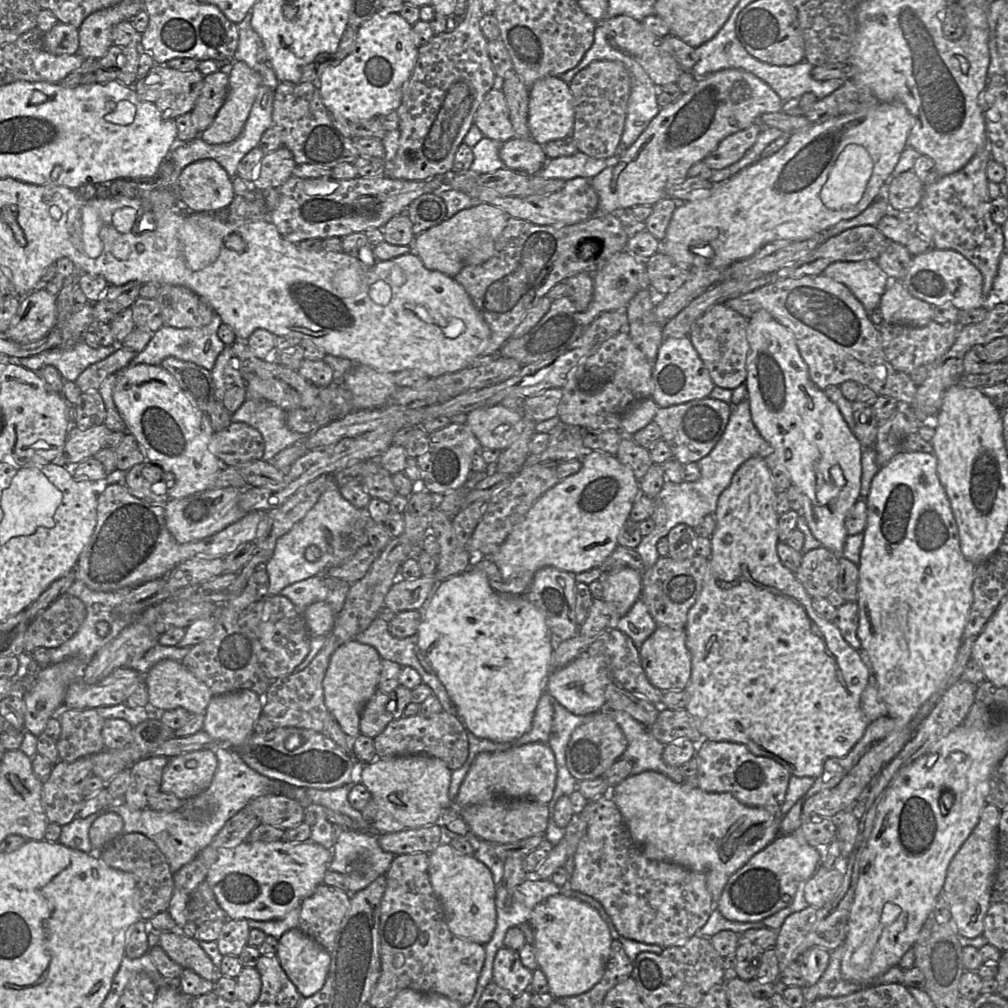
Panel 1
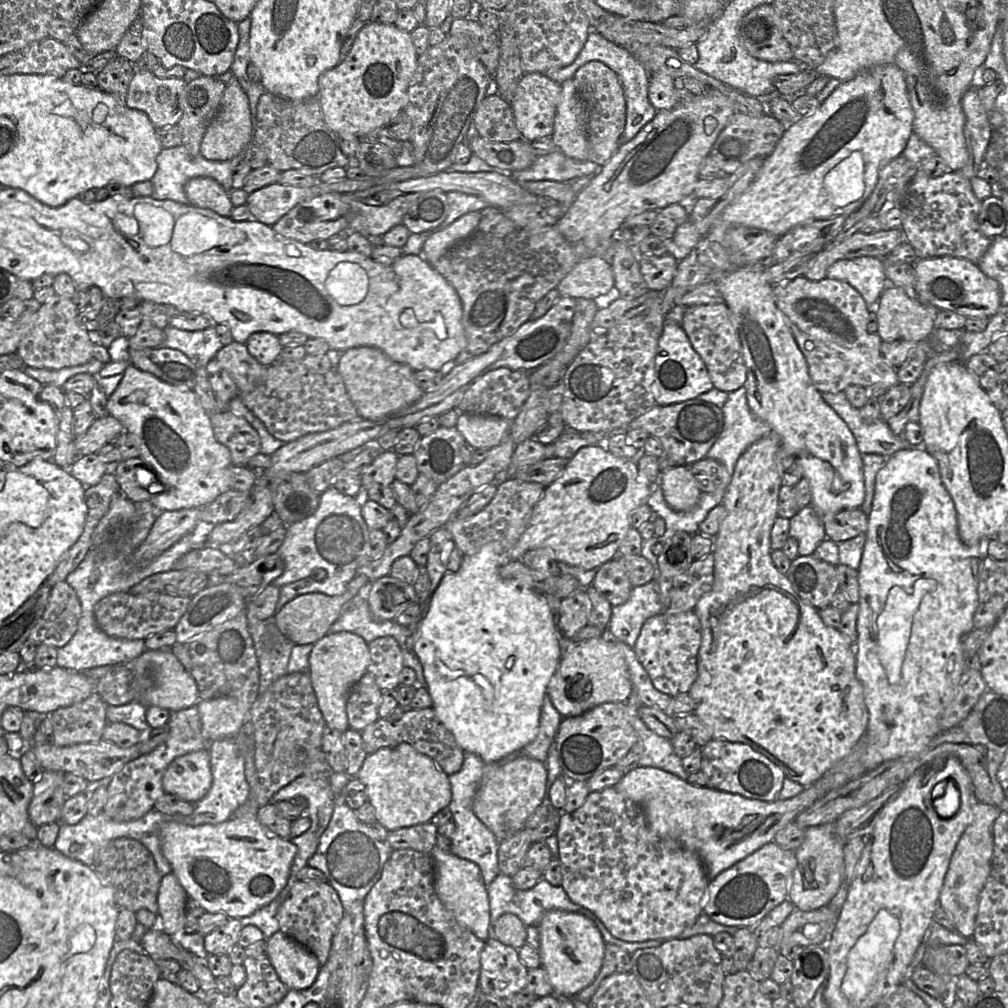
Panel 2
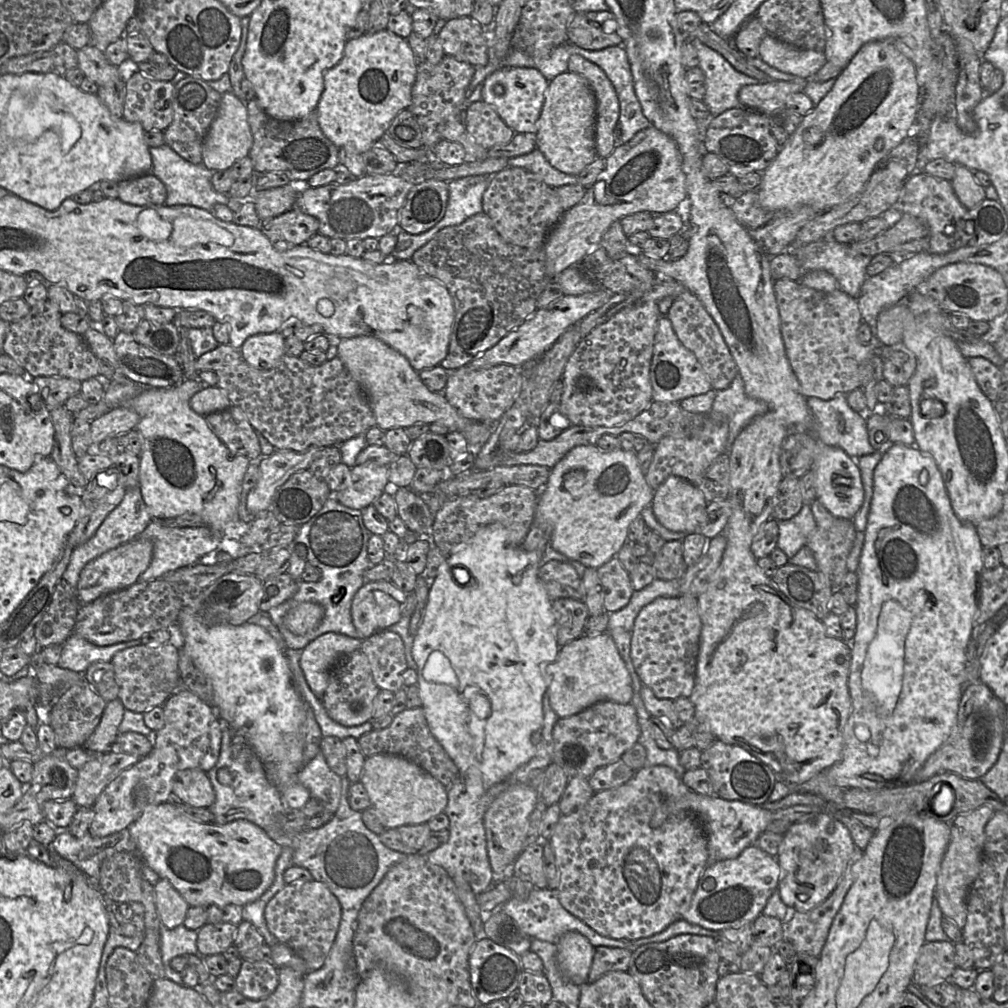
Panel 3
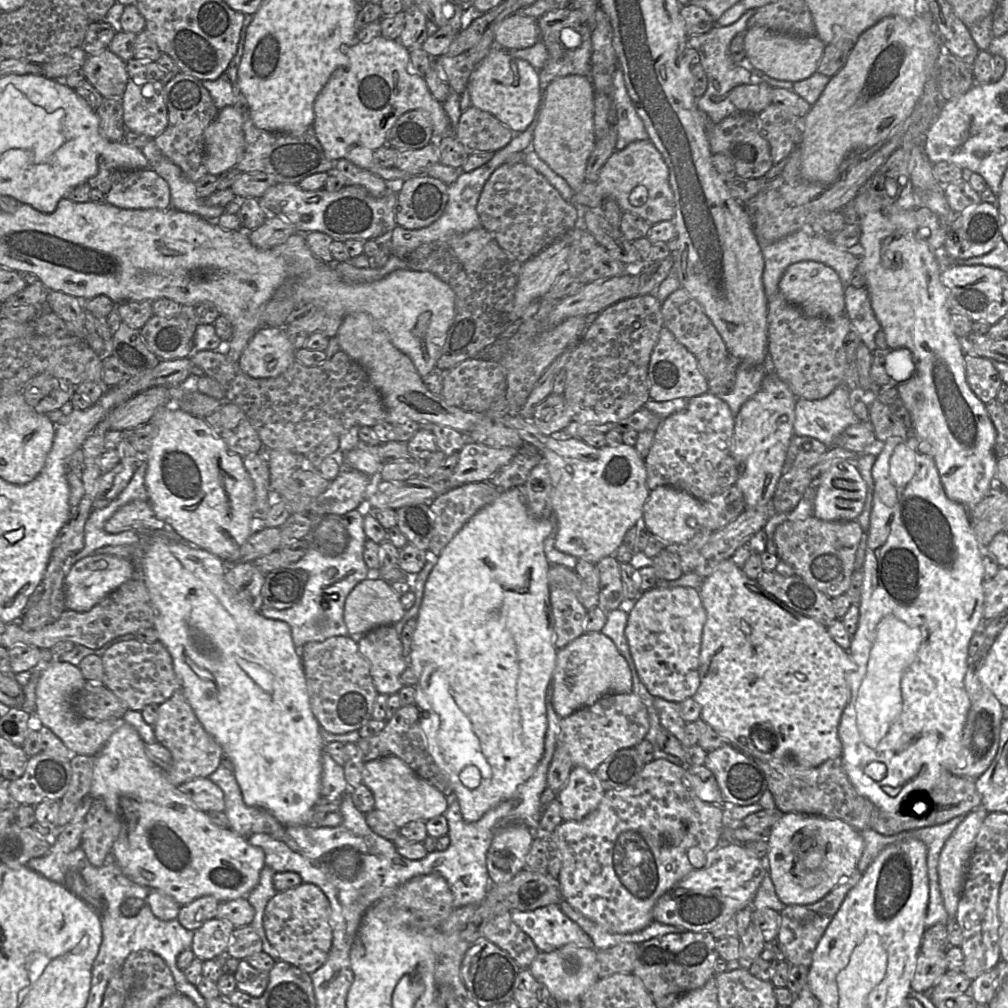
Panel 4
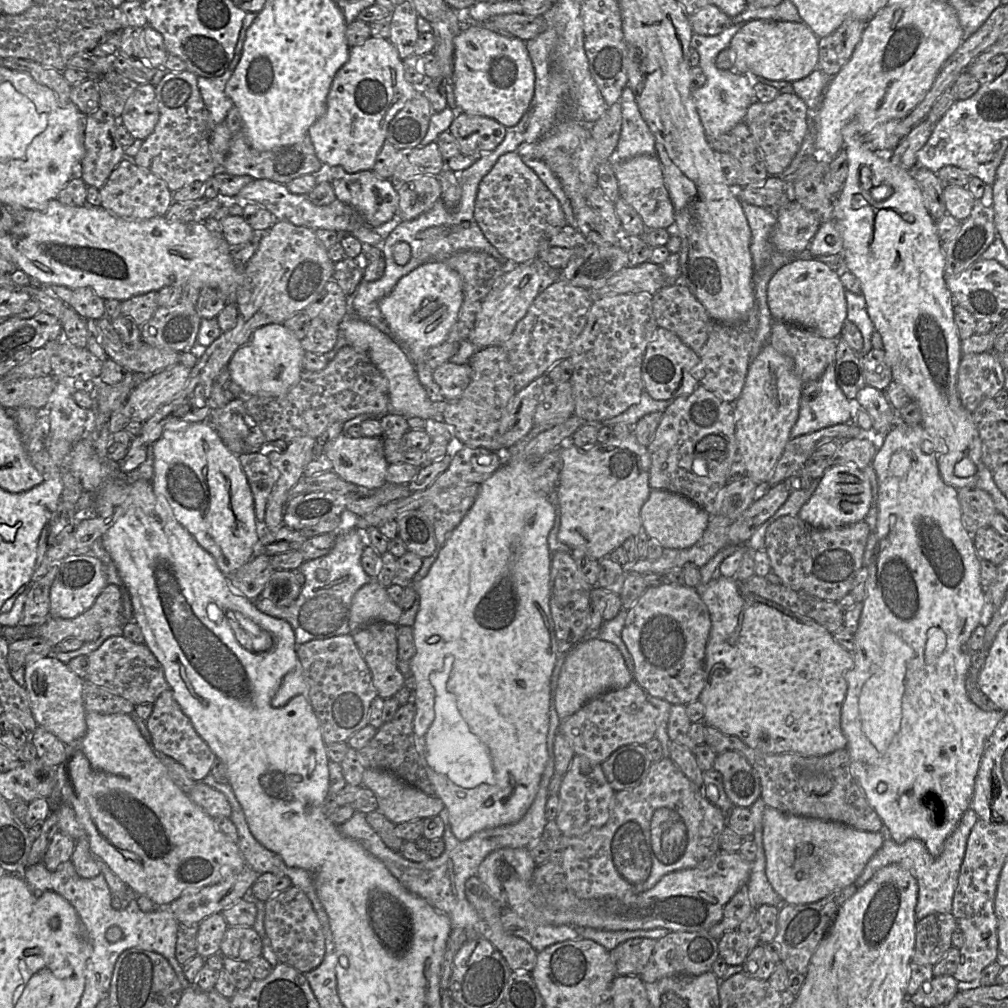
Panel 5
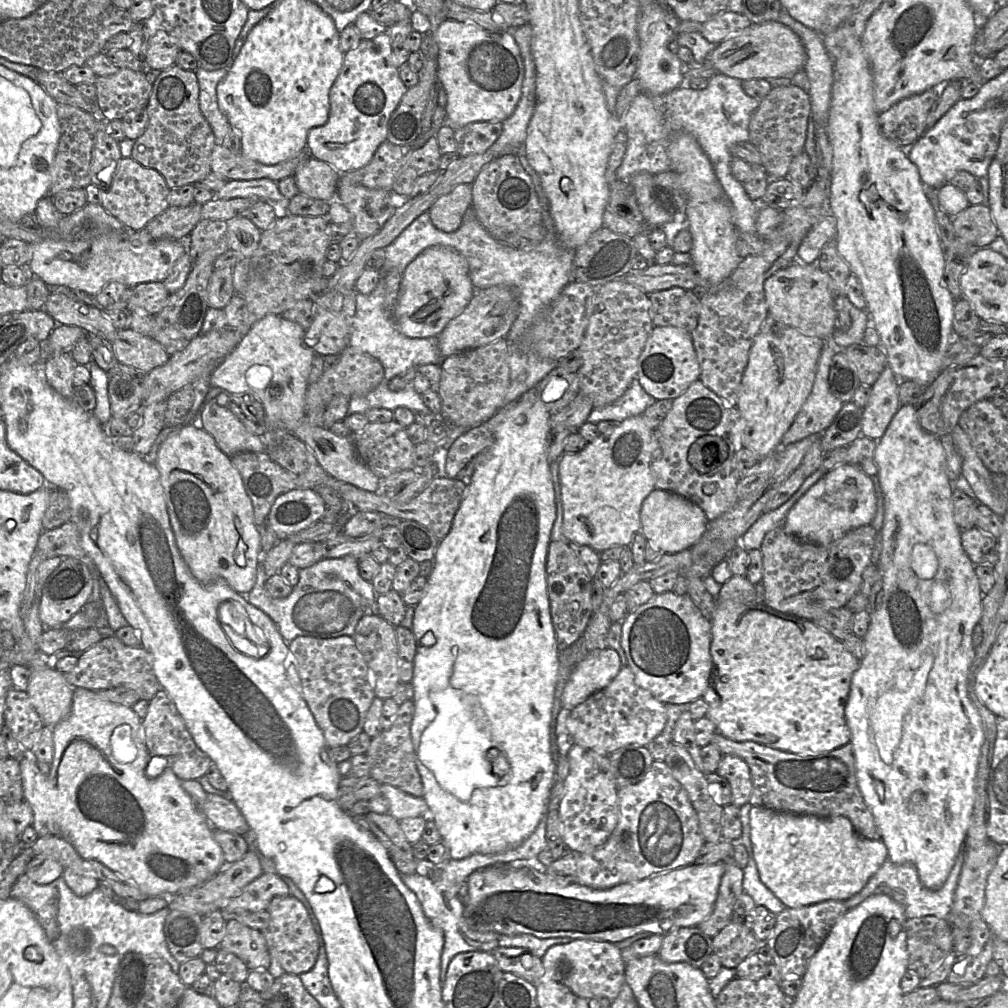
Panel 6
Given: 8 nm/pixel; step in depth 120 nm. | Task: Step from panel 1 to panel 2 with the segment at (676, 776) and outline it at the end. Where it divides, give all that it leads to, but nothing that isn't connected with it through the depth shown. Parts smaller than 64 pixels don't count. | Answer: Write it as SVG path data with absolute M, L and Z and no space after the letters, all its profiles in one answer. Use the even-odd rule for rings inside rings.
M633 687L626 706L629 721L638 736L637 742L630 750L639 755L639 766L658 768L686 781L689 774L684 770L681 758L675 754L671 741L650 730L640 718L639 708L641 705Z

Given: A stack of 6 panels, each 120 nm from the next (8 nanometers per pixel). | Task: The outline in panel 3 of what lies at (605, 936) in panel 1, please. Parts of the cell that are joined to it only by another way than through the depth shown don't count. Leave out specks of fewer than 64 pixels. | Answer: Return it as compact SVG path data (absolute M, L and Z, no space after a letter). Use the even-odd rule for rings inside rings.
M579 932L564 933L557 942L557 964L561 974L581 986L588 980L595 947Z

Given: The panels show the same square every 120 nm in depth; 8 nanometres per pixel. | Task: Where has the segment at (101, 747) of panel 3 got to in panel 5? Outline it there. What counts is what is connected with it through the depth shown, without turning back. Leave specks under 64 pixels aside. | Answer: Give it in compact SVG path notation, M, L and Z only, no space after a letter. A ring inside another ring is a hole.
M54 657L32 659L24 668L25 688L38 727L48 730L66 745L82 738L87 731L87 712L82 701L84 680Z

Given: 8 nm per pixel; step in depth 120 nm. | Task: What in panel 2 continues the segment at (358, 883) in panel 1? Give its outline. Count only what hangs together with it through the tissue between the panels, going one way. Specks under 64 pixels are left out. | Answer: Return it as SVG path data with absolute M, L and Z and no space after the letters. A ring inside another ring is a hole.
M343 790L336 796L332 818L320 837L314 855L308 860L308 866L326 875L328 883L337 891L344 911L347 911L354 902L365 900L380 879L384 865L393 851L393 848L376 837L376 833L367 824L358 819L346 804Z

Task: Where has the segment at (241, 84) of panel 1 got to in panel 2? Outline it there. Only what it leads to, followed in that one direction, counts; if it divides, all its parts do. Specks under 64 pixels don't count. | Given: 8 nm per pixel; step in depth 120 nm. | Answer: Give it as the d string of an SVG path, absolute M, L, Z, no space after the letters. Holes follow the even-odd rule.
M233 76L223 94L220 108L208 126L201 142L201 155L211 161L227 161L252 144L253 122L250 114L249 99L237 79Z

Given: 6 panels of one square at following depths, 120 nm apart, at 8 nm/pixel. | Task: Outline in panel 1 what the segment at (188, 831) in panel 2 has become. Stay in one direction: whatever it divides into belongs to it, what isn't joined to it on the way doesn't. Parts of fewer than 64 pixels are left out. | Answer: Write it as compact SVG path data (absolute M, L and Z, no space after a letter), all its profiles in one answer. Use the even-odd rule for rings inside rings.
M310 840L244 841L235 847L224 848L219 853L205 881L229 919L281 919L324 883L324 875L332 858L332 849Z

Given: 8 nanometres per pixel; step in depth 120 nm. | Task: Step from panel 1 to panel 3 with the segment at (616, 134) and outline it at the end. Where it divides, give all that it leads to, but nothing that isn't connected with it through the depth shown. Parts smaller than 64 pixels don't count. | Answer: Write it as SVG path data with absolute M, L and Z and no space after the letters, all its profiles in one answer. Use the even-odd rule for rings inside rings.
M579 54L568 60L568 72L585 77L597 99L595 145L598 157L607 158L616 148L615 127L619 121L620 106L615 88L605 72Z

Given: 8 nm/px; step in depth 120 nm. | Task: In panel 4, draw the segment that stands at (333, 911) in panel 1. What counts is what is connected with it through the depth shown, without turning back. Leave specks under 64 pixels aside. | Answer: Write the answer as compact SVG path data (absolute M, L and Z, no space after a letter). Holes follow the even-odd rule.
M302 882L298 886L277 892L267 903L263 925L268 941L280 960L311 974L326 961L332 945L331 906L324 892L315 884Z

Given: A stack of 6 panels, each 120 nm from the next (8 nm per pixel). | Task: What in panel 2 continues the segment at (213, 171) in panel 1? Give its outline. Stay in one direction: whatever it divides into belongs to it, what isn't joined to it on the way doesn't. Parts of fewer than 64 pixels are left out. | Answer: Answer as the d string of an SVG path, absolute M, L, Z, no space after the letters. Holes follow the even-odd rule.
M191 178L186 182L184 189L192 205L210 209L224 217L229 217L234 208L229 192L213 178Z

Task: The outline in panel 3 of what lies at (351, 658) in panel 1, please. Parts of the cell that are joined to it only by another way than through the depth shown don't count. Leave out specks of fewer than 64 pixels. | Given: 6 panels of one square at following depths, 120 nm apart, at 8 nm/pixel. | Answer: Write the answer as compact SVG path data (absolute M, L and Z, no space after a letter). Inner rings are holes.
M336 632L325 633L305 646L300 666L305 679L317 699L322 700L329 674L338 661L360 650L362 640Z

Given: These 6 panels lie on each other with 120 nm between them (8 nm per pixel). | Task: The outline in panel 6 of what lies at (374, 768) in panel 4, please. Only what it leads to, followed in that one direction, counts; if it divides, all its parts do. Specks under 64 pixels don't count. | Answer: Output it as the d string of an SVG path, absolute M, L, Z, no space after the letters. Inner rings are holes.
M381 784L381 795L389 801L389 814L398 821L405 818L428 816L428 806L421 797L413 797L398 788Z

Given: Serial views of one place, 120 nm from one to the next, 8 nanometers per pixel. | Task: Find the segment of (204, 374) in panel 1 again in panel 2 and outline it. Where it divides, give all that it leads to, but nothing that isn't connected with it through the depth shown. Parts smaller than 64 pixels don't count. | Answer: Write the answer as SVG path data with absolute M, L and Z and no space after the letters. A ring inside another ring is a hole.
M164 347L141 350L124 349L132 366L149 372L166 383L186 386L194 390L197 367L181 351Z

